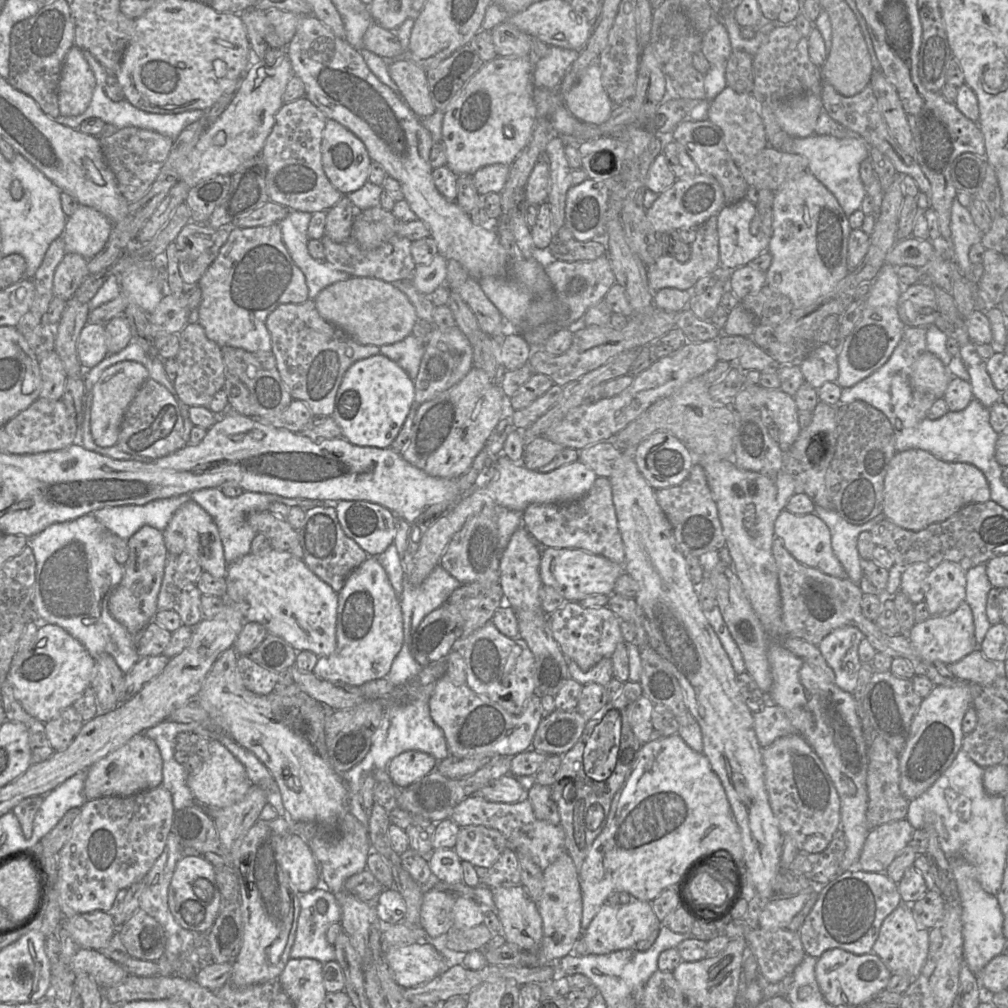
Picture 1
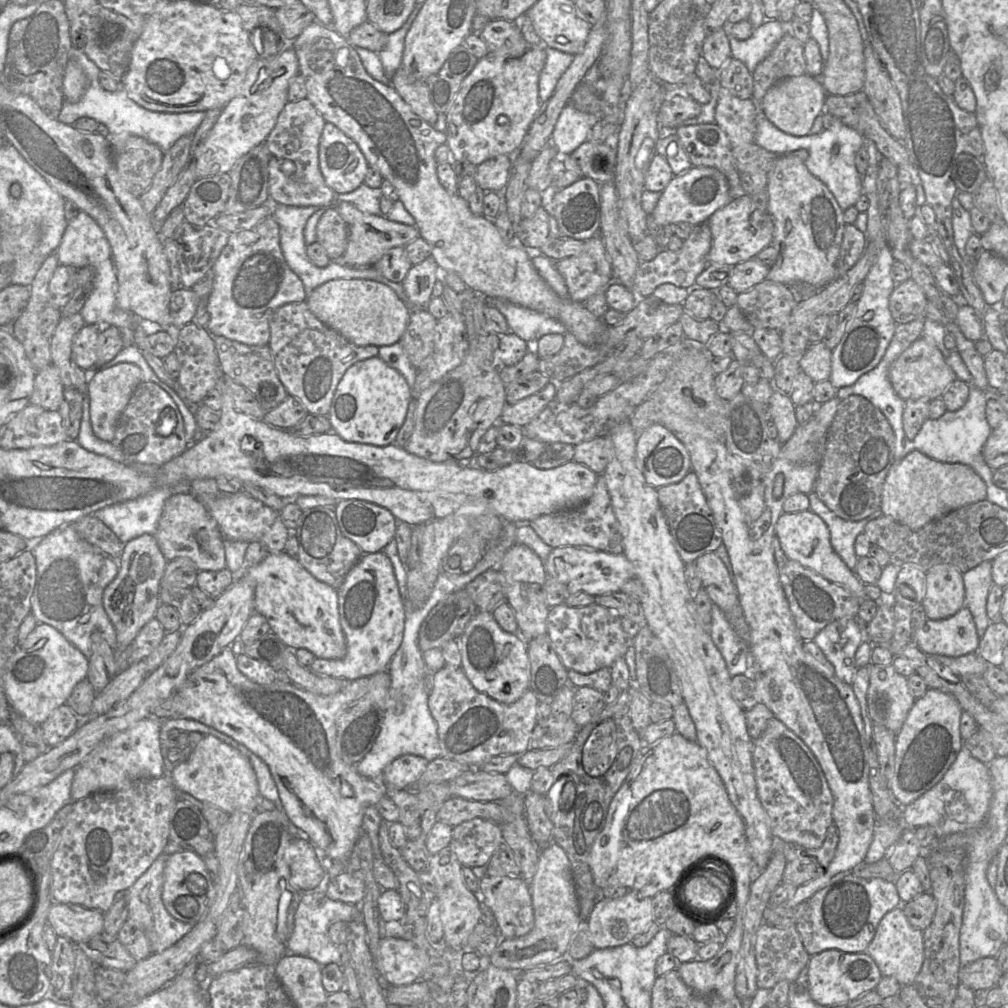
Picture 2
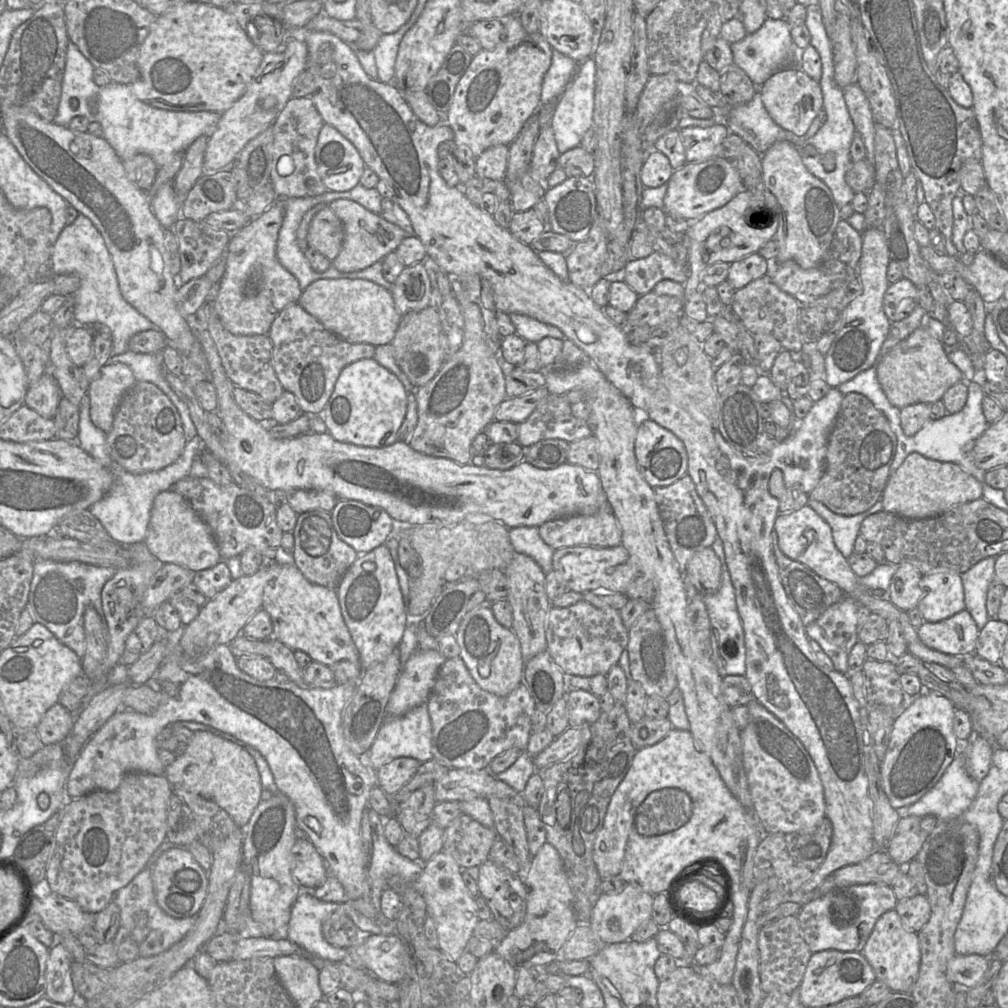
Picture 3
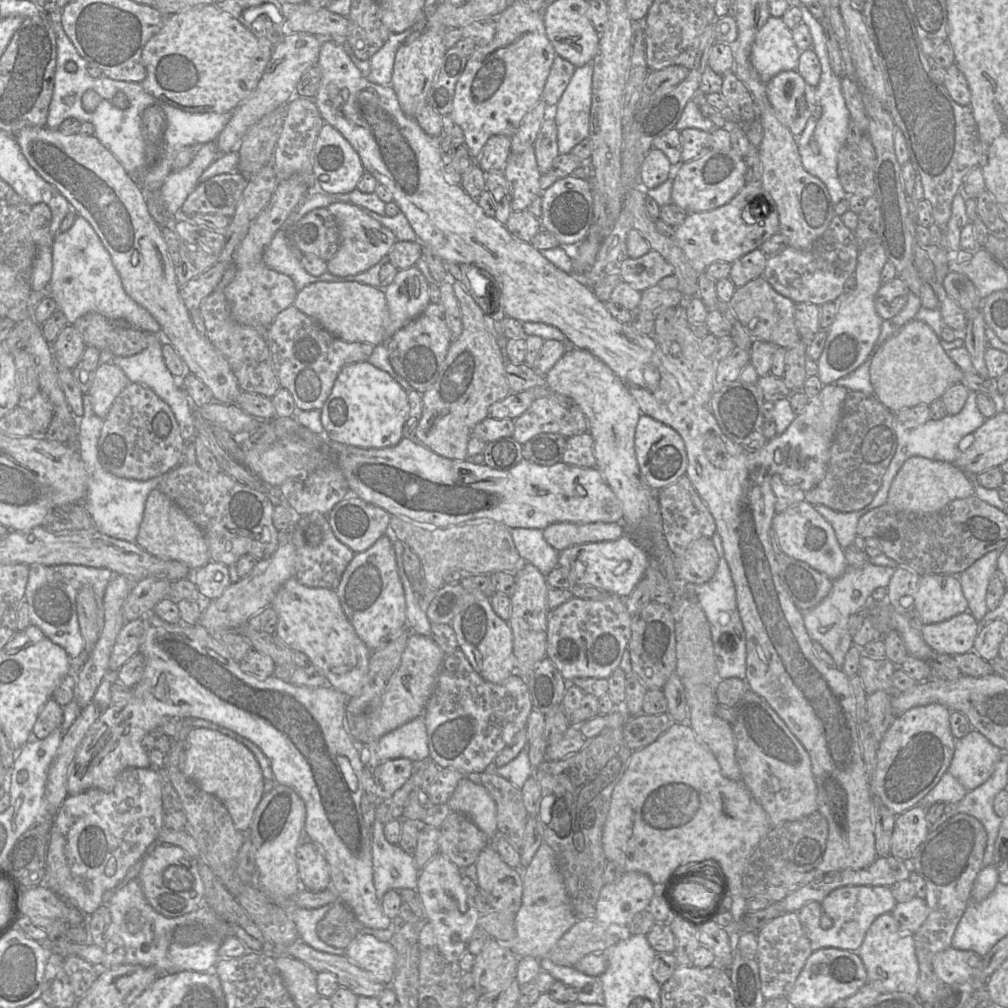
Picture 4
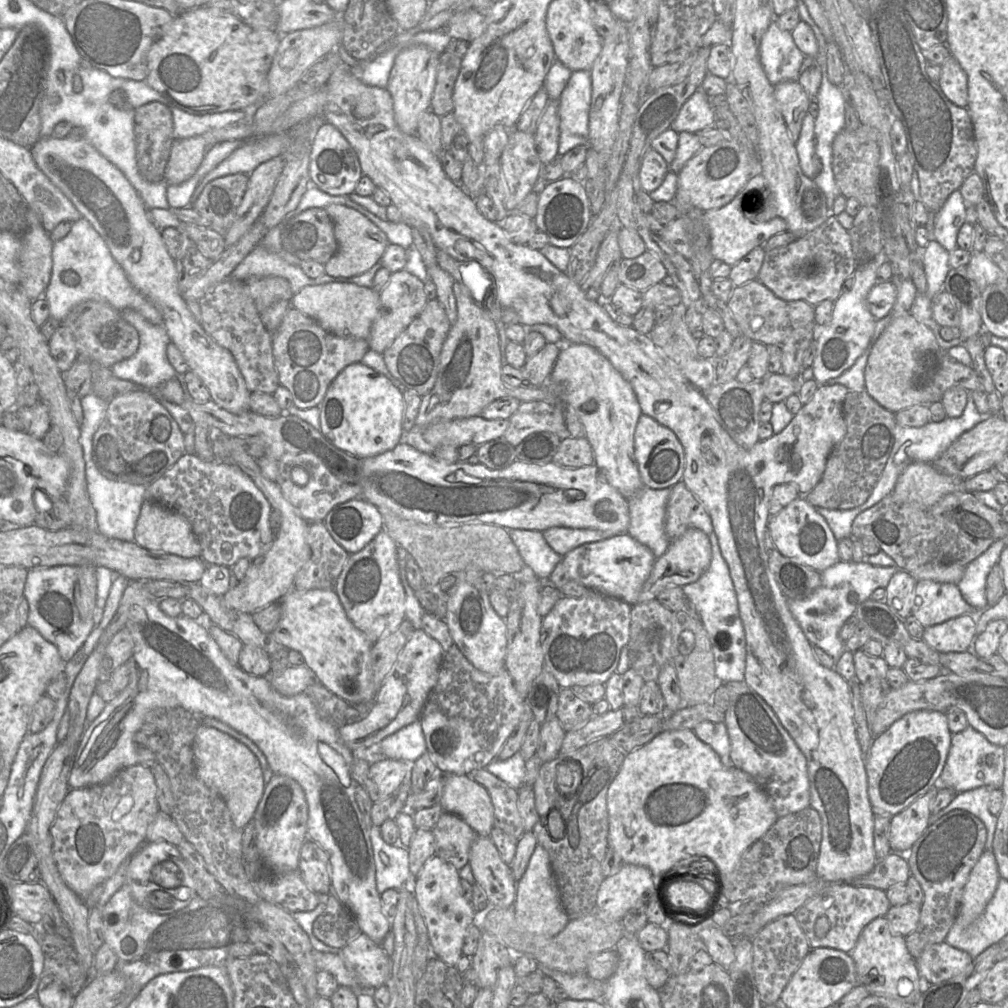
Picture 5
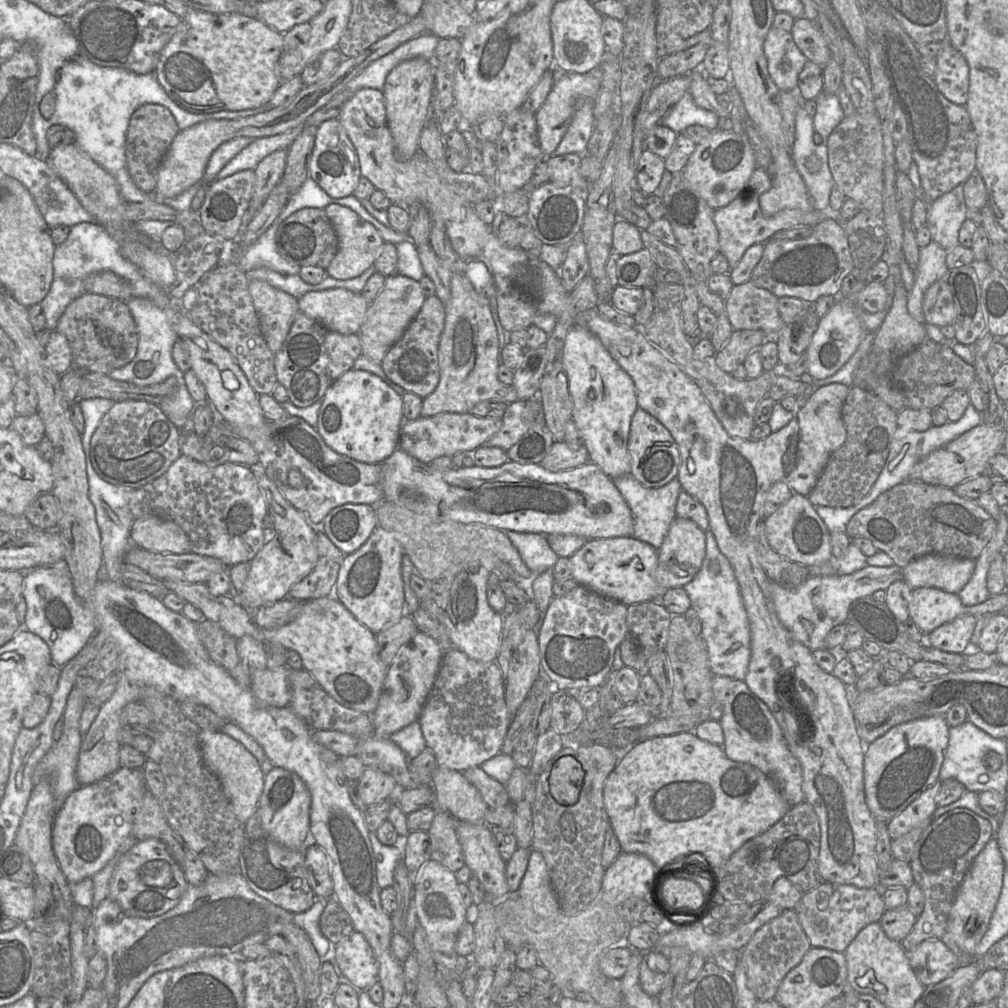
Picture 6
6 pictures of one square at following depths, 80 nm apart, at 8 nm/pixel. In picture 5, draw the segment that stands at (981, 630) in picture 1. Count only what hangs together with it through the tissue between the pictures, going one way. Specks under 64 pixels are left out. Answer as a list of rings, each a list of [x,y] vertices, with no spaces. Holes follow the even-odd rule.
[[[1007,539],[995,541],[985,552],[965,567],[962,579],[957,584],[963,599],[978,612],[988,607],[986,599],[986,579],[994,565],[998,563]]]

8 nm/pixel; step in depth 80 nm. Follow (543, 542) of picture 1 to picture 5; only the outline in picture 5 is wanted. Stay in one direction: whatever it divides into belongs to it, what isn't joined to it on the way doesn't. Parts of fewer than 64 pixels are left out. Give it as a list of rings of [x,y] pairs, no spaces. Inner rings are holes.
[[[552,527],[542,533],[548,545],[561,556],[583,544],[608,538],[606,533],[595,529]]]

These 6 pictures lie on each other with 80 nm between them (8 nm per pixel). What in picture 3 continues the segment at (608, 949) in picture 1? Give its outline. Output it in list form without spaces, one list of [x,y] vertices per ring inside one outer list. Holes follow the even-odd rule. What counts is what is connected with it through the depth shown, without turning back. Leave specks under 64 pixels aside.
[[[627,883],[618,894],[602,893],[598,898],[590,918],[592,930],[606,944],[631,940],[631,935],[645,921],[651,919],[654,895],[644,891],[637,883]]]

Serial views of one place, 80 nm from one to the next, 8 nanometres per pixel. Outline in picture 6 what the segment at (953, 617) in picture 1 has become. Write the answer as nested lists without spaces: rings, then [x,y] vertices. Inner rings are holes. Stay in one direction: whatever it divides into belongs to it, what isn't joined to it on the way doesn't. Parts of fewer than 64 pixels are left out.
[[[963,615],[934,629],[926,636],[925,644],[950,653],[964,653],[971,649],[970,638],[977,617]]]

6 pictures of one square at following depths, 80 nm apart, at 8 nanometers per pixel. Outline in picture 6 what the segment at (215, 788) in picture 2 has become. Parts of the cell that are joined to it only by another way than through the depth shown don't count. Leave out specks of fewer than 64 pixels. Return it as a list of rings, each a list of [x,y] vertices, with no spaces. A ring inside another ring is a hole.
[[[200,730],[199,743],[205,766],[220,780],[238,820],[246,823],[256,811],[264,787],[260,764],[239,741],[220,731]]]

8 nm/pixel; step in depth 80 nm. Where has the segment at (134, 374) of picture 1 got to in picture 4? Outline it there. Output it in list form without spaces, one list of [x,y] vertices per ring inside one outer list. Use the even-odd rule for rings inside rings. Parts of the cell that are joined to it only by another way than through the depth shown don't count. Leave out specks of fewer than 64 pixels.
[[[113,363],[100,364],[88,391],[94,413],[105,419],[118,394],[130,383],[124,372]]]

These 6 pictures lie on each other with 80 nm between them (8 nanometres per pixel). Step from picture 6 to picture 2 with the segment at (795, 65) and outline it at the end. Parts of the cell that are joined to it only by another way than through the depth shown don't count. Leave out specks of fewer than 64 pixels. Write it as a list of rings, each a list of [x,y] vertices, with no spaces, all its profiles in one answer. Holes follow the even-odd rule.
[[[764,17],[764,22],[754,29],[748,39],[738,40],[729,35],[731,56],[741,61],[753,73],[787,32],[786,24],[780,20]]]

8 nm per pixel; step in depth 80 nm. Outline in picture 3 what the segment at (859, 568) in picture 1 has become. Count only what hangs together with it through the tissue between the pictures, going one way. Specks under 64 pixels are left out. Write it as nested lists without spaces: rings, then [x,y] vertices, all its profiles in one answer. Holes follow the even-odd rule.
[[[882,496],[867,511],[852,516],[836,514],[817,500],[809,499],[808,505],[829,524],[835,546],[846,559],[854,551],[855,539],[860,534],[862,521],[883,510]]]

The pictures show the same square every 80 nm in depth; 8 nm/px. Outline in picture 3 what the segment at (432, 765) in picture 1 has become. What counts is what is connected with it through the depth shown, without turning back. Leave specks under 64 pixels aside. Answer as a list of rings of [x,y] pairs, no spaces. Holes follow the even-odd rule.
[[[411,757],[395,758],[375,770],[377,785],[385,794],[392,796],[413,777],[420,764],[417,759]]]

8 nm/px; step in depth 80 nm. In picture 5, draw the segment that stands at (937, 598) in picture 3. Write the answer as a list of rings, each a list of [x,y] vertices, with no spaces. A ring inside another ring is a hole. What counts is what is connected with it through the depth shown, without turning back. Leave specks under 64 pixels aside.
[[[919,580],[913,591],[911,615],[924,627],[940,624],[961,615],[978,615],[962,597],[956,584]]]

